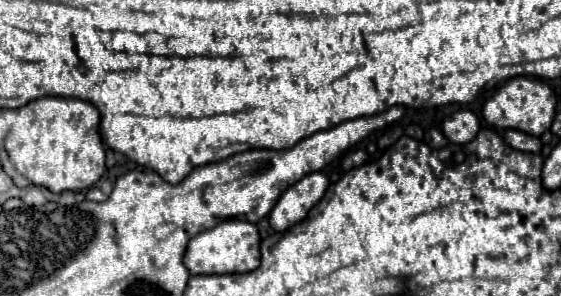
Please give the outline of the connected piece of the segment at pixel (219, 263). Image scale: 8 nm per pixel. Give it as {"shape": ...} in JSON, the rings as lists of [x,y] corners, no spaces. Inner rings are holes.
{"shape":[[[228,219],[210,231],[198,233],[188,241],[184,253],[184,267],[192,275],[222,275],[222,273],[248,273],[260,265],[260,235],[254,223]]]}

